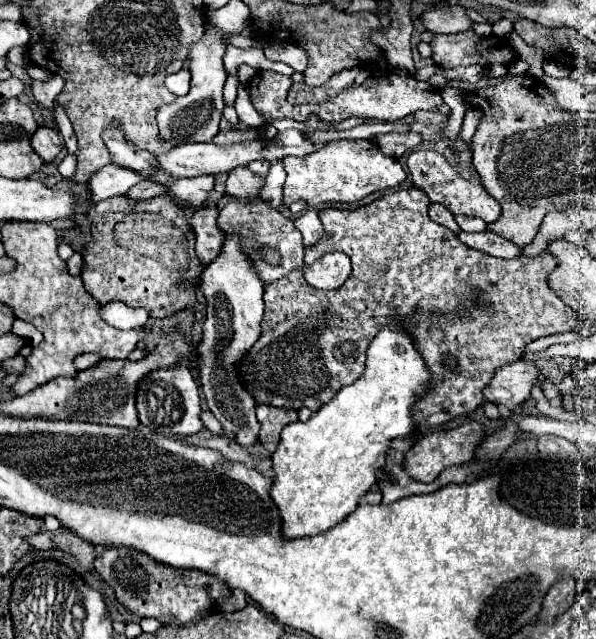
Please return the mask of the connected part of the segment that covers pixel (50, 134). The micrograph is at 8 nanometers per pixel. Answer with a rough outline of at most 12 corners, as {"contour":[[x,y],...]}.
{"contour":[[41,127],[31,147],[41,159],[53,161],[63,143],[57,131]]}

